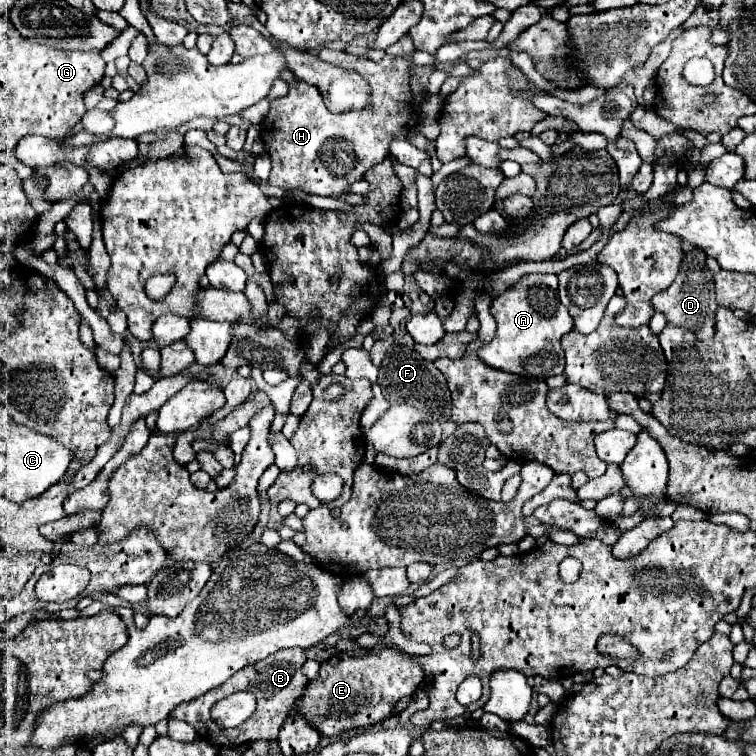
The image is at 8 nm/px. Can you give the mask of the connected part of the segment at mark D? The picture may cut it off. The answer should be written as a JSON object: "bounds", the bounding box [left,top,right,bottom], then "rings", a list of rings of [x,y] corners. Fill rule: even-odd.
{"bounds":[652,250,716,340],"rings":[[[702,250],[686,252],[682,262],[682,270],[674,278],[672,286],[658,292],[652,298],[654,310],[662,312],[672,326],[682,326],[698,336],[698,340],[708,340],[714,336],[714,316],[716,316],[716,300],[714,300],[714,280],[712,272],[706,268],[706,254]]]}

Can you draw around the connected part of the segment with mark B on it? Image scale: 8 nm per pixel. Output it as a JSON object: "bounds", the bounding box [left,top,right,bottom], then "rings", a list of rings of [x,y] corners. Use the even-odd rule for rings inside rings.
{"bounds":[170,648,308,748],"rings":[[[288,648],[288,650],[278,650],[278,654],[272,654],[270,658],[256,662],[254,666],[246,666],[246,670],[240,670],[238,674],[234,674],[232,678],[226,680],[226,686],[218,686],[218,690],[210,690],[210,694],[204,694],[202,698],[190,700],[190,702],[182,702],[170,716],[188,722],[190,726],[194,726],[198,738],[206,740],[208,744],[214,744],[216,748],[238,748],[246,742],[252,740],[276,740],[278,738],[278,730],[286,720],[286,714],[290,712],[290,708],[294,706],[294,702],[304,694],[308,678],[302,674],[302,664],[306,662],[306,652],[298,650],[298,648]],[[232,692],[254,692],[258,698],[258,706],[256,712],[238,728],[216,728],[214,720],[210,718],[210,708],[230,696]]]}

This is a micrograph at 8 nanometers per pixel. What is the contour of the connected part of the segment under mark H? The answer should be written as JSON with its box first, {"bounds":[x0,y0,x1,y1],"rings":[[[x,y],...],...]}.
{"bounds":[260,48,434,196],"rings":[[[322,48],[318,58],[322,62],[328,62],[360,74],[368,86],[370,86],[370,104],[362,110],[348,110],[340,114],[328,112],[322,94],[318,92],[316,86],[296,80],[288,84],[288,94],[284,98],[276,98],[270,104],[270,112],[260,124],[260,136],[266,144],[266,152],[272,158],[272,172],[270,172],[270,184],[278,188],[302,188],[308,194],[318,194],[318,196],[340,196],[342,192],[348,190],[350,184],[356,180],[362,180],[364,172],[370,170],[372,166],[380,164],[388,156],[388,146],[394,138],[404,140],[412,126],[418,126],[420,114],[422,114],[422,104],[426,100],[426,86],[428,86],[428,76],[432,74],[434,66],[418,66],[412,62],[412,56],[390,56],[386,54],[380,62],[374,62],[366,56],[354,56],[346,52],[336,52],[330,48]]]}

